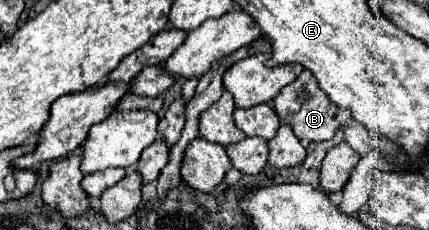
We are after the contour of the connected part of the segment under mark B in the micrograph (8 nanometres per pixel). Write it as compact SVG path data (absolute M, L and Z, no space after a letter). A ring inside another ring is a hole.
M307 69L293 83L289 83L285 89L279 91L279 95L273 99L273 107L275 107L275 113L279 115L281 123L289 125L301 141L331 139L335 135L335 131L351 119L349 111L337 107L335 103L331 103L331 99L327 99L327 95L319 89L315 77ZM301 91L309 91L309 99L301 99Z

